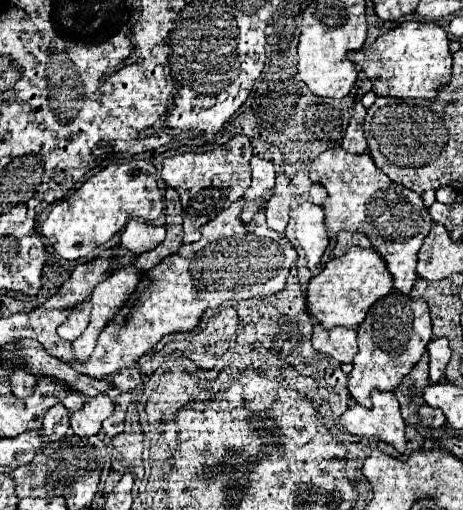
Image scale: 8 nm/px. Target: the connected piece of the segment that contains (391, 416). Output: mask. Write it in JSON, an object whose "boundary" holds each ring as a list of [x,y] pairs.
{"boundary":[[[372,391],[370,399],[372,409],[354,403],[354,399],[348,399],[348,409],[340,417],[340,425],[352,435],[378,437],[380,441],[386,441],[404,453],[406,423],[400,415],[396,395],[392,391]]]}

